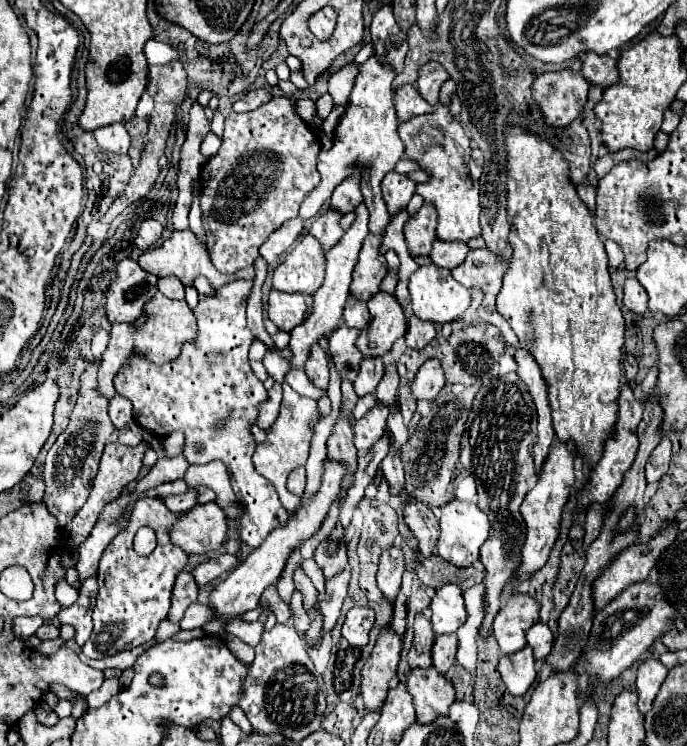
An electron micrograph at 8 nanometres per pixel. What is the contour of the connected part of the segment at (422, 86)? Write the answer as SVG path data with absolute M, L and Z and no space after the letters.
M426 62L424 66L420 66L420 70L418 70L418 80L416 80L420 96L422 96L428 104L436 106L436 104L438 104L440 84L442 84L446 78L448 78L448 72L446 72L444 66L438 64L438 62Z

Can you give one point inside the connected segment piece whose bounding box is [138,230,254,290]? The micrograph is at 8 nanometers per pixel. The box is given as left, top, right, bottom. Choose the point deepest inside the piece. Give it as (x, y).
(181, 255)

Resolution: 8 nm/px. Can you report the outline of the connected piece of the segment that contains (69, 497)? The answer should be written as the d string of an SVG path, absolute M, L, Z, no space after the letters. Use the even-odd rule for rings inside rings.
M88 366L80 376L80 394L76 408L70 416L68 428L58 436L54 446L46 454L44 462L44 482L46 490L42 496L42 504L48 508L48 512L58 520L60 532L64 532L66 524L76 516L76 512L84 506L88 500L88 492L92 488L92 480L96 478L98 464L102 450L106 442L110 442L116 428L112 428L106 412L106 400L98 400L96 392L86 392L86 384L96 384L96 368Z

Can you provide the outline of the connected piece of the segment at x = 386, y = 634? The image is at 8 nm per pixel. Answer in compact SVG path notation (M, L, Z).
M388 624L378 634L372 654L362 668L360 694L364 698L366 708L376 708L376 710L382 708L384 696L388 694L388 682L396 676L400 650L402 650L402 638L394 632L392 624Z

